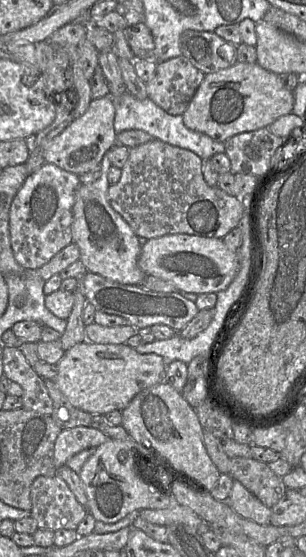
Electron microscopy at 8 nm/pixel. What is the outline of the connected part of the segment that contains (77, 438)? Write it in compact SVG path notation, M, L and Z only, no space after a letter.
M89 427L63 429L54 444L54 465L66 465L74 455L85 449L95 449L110 438L101 431Z

